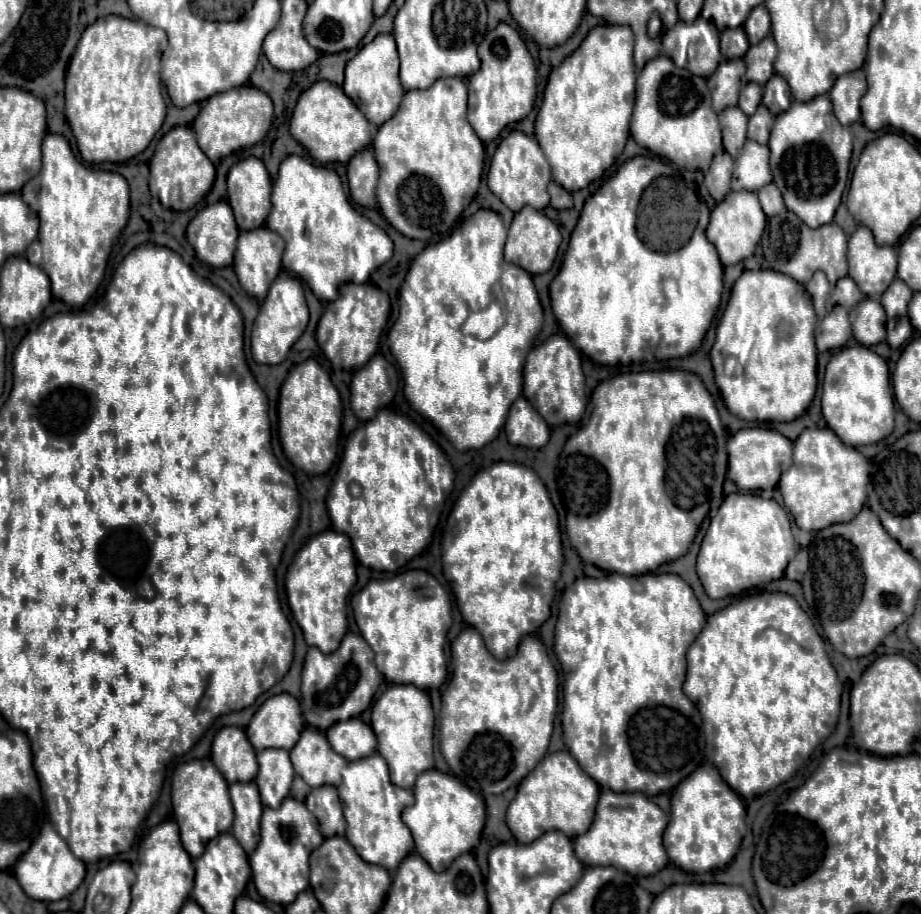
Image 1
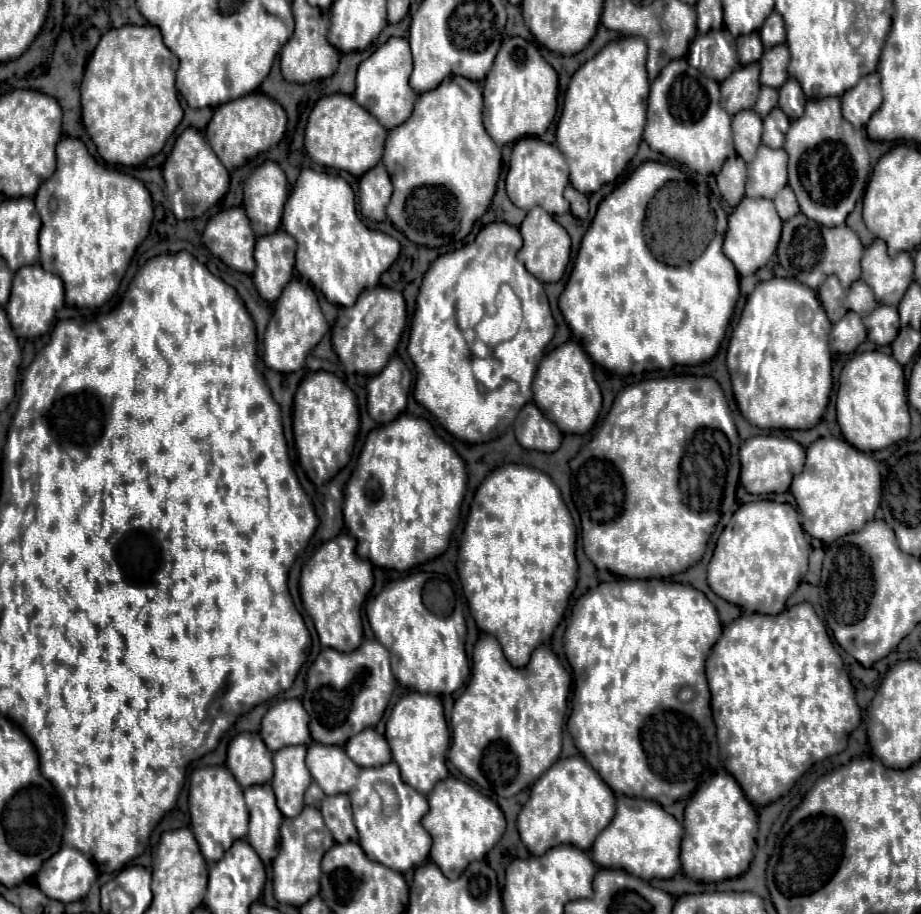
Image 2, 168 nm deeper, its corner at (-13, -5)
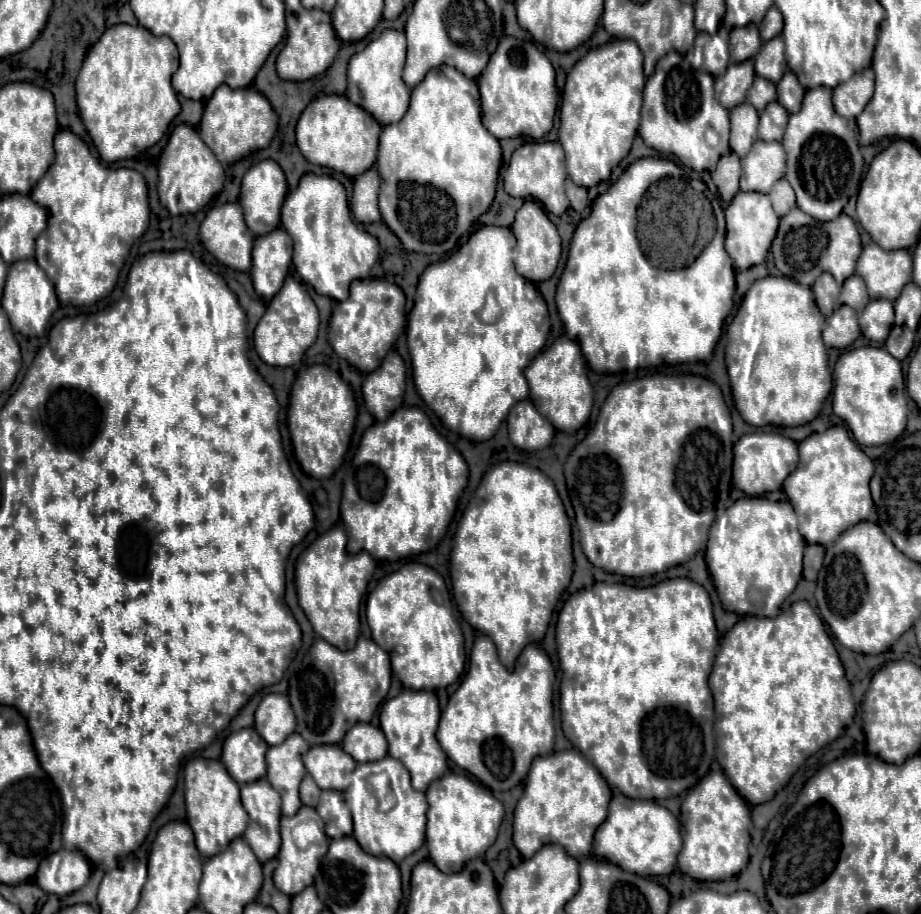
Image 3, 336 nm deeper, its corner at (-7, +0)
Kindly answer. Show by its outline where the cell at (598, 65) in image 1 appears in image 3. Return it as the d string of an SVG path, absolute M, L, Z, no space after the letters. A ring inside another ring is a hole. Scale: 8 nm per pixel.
M612 40L590 50L566 78L558 142L566 154L568 178L584 188L610 178L614 166L630 152L640 126L644 82L643 55L634 40Z

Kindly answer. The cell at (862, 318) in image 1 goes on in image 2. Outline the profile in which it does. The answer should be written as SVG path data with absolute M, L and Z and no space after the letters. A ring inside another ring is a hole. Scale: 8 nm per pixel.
M878 305L872 313L864 317L868 339L878 345L890 345L900 329L898 309L890 305Z

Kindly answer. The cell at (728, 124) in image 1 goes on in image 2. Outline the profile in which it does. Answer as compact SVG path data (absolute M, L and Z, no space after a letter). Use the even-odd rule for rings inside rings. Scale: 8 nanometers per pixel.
M752 109L736 113L732 117L732 131L734 131L734 145L736 145L738 155L746 163L750 163L760 145L762 117L758 117L758 113L754 113Z

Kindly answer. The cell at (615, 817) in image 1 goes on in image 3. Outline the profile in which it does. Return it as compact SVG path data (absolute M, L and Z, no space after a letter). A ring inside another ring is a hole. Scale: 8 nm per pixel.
M616 792L610 802L608 818L598 826L594 834L592 850L596 856L606 858L626 872L638 876L662 876L674 870L680 848L680 824L670 810L658 806L652 800L630 800Z

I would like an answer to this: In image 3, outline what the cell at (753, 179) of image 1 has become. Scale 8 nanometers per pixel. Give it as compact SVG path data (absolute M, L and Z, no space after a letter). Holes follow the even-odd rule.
M762 142L752 144L752 150L742 158L742 192L770 192L772 184L780 180L786 172L786 156L780 142Z

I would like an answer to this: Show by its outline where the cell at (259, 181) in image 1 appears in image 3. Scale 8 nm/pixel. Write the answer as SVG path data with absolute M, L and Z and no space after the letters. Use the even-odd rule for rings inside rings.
M262 160L254 166L250 166L242 178L242 190L240 190L240 206L244 210L244 220L248 224L248 228L260 236L260 234L268 234L272 228L278 226L280 222L280 206L286 198L288 186L286 186L286 178L282 168L274 162L274 160Z

